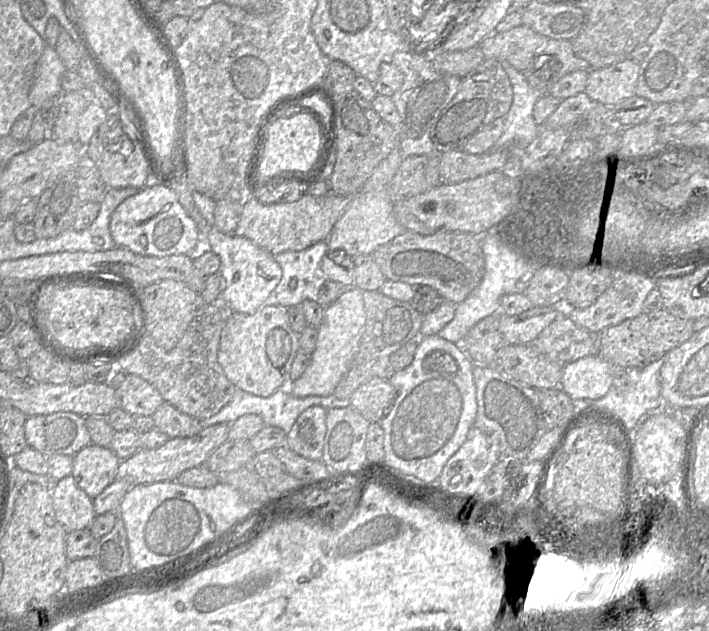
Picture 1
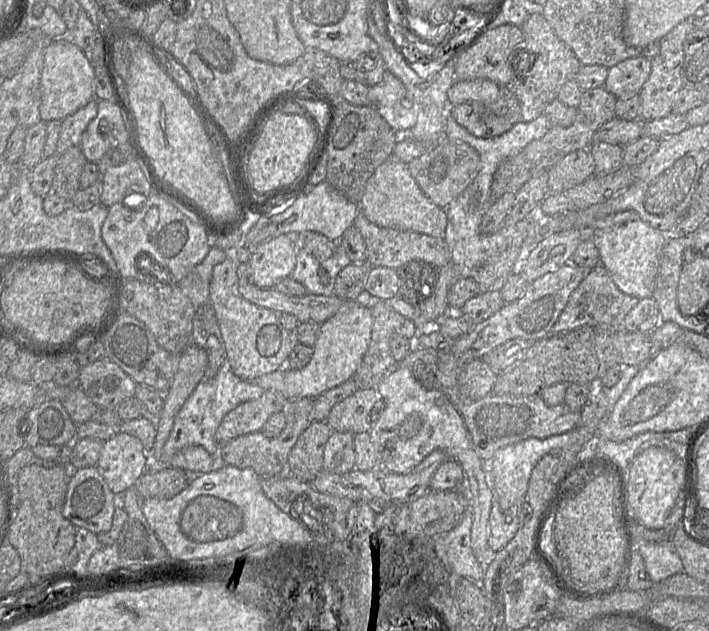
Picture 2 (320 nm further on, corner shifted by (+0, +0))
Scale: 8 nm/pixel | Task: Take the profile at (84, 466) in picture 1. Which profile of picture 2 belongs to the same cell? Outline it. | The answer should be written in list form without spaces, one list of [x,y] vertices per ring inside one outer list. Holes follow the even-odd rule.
[[[119,431],[103,442],[96,468],[114,494],[134,488],[140,476],[150,467],[150,456],[141,441],[128,433]]]

